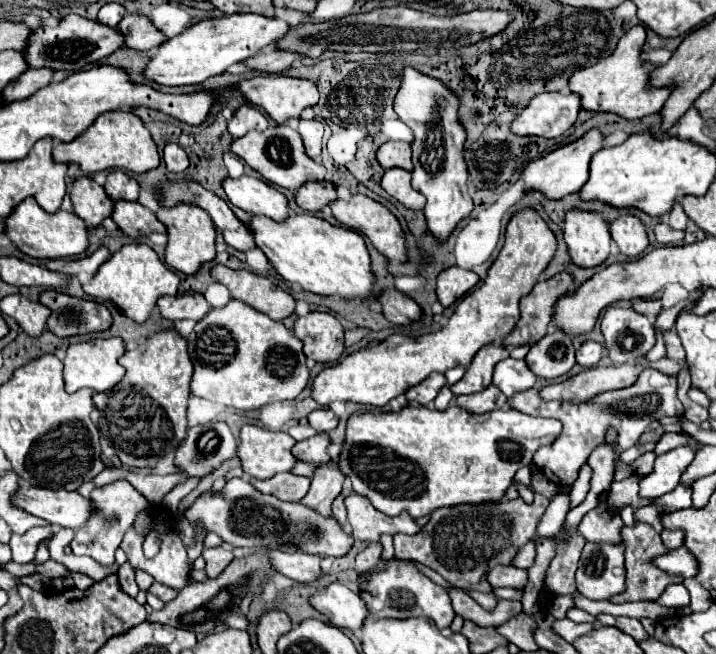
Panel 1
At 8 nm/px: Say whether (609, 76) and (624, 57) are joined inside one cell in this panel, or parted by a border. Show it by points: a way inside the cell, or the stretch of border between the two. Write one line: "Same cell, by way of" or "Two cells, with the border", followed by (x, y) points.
Same cell, by way of (615, 67)

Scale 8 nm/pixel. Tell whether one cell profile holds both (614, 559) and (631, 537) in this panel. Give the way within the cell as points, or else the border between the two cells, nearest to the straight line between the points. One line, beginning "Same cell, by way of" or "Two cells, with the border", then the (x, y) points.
Two cells, with the border (610, 600), (614, 595), (623, 593), (626, 590), (626, 566), (624, 555), (625, 547), (624, 544), (622, 544)

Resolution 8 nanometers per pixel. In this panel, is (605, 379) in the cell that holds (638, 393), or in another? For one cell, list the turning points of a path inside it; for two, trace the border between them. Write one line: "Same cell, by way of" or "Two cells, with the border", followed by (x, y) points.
Two cells, with the border (588, 401), (596, 398), (596, 395), (600, 395), (600, 393), (624, 389), (624, 387), (633, 385), (636, 382), (637, 376), (644, 369), (648, 368)

